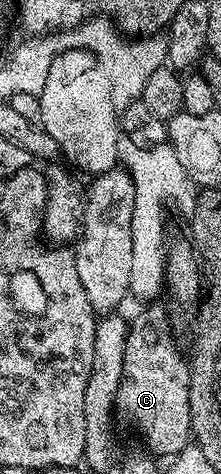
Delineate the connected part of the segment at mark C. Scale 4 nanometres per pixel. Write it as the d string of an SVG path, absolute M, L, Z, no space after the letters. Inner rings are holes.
M158 305L142 306L129 323L127 350L123 353L123 377L115 411L145 438L154 456L176 457L191 443L191 405L189 404L189 363L177 348L173 323Z

